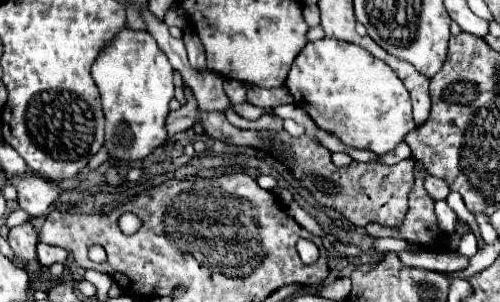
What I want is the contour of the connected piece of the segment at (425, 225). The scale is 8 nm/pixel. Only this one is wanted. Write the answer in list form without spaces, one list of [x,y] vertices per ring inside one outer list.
[[[414,169],[414,187],[410,191],[410,209],[400,227],[382,227],[378,223],[366,225],[370,237],[398,237],[408,243],[426,247],[428,251],[446,251],[448,235],[438,227],[434,213],[434,199],[426,193],[422,181],[424,171]]]

